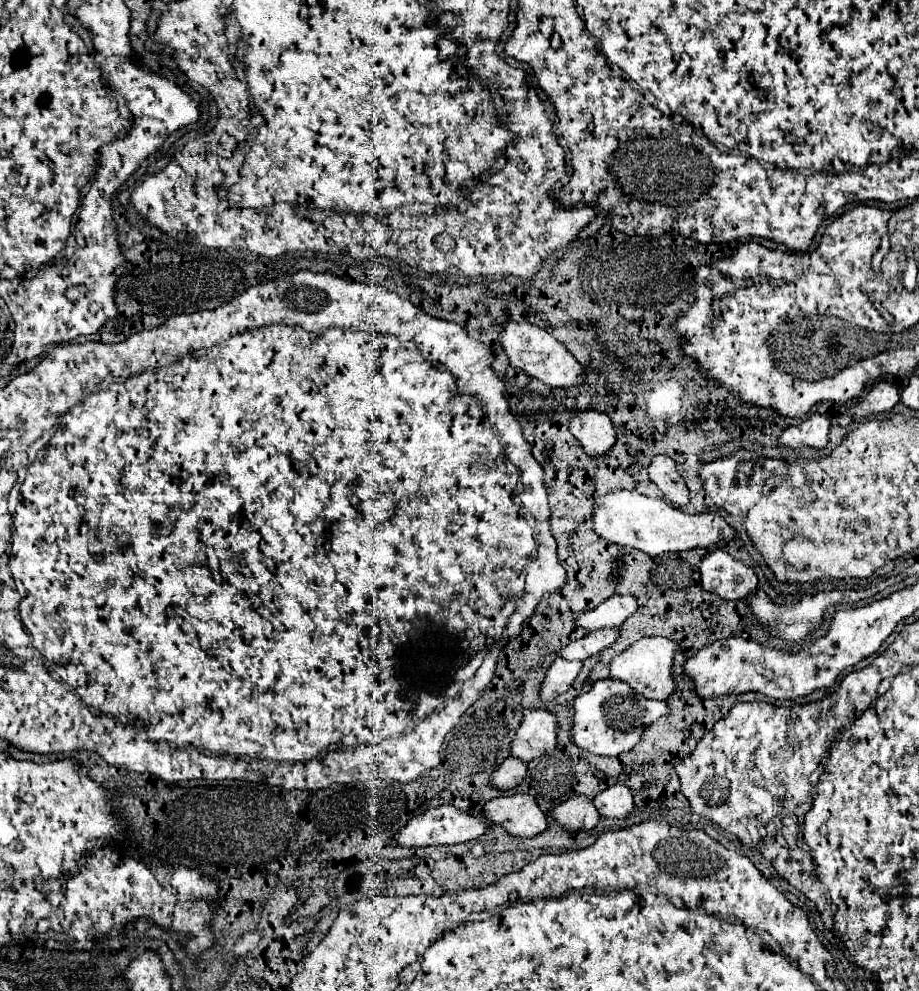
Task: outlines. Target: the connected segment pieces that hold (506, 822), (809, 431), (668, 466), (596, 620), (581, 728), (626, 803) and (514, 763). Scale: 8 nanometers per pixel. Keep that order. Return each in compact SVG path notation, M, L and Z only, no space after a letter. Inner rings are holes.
M531 794L495 798L485 804L483 812L493 824L503 826L511 836L537 836L549 826L547 814Z
M813 414L809 416L809 420L803 420L799 426L787 428L781 434L779 444L785 448L821 450L829 444L829 428L831 428L831 422L827 416Z
M669 456L653 458L649 466L649 478L659 486L671 504L683 506L689 502L689 488L677 472L677 462Z
M615 594L611 596L607 602L599 604L593 610L583 612L581 616L575 618L575 622L579 626L583 626L585 630L603 630L603 628L619 628L635 610L637 610L637 600L633 596L621 596Z
M605 678L595 682L587 694L575 698L571 738L577 746L589 750L591 754L617 756L621 752L633 750L645 728L665 714L669 714L667 702L647 700L635 694L631 686L627 686L625 682L617 682L615 678Z
M615 784L599 792L593 804L605 818L623 818L633 810L633 792L623 784Z
M509 756L495 772L493 772L493 784L501 790L509 790L509 788L517 788L523 778L527 774L527 762Z

